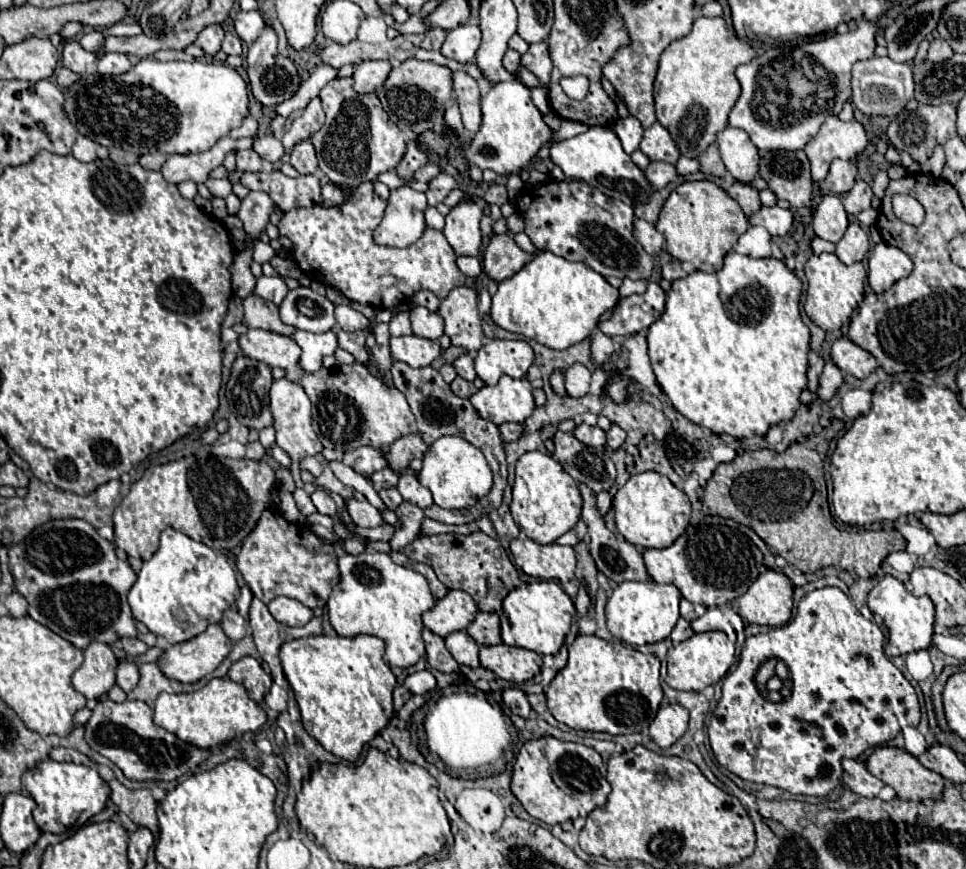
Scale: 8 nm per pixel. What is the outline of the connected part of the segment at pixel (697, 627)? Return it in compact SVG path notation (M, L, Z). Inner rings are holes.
M709 607L707 613L703 617L697 617L691 621L691 627L695 633L703 633L703 631L723 631L729 635L729 641L735 643L735 629L731 627L731 623L725 619L723 611L719 607Z

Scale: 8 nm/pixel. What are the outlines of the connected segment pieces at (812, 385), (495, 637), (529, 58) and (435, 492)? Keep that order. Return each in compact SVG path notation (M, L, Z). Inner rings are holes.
M820 358L816 365L813 365L810 368L808 368L808 371L807 371L807 379L808 379L807 388L814 393L817 390L818 383L819 383L819 376L823 371L824 365L825 365L824 359Z
M477 613L475 621L467 627L467 633L479 645L497 645L501 643L501 627L497 613Z
M545 41L529 45L529 51L521 57L521 65L527 67L539 81L545 91L549 91L549 81L551 81L551 69L553 61L549 57L549 47Z
M447 435L439 437L423 455L423 467L419 471L419 481L433 495L433 501L443 509L469 509L479 499L489 495L493 487L493 473L483 457L483 453L463 437Z

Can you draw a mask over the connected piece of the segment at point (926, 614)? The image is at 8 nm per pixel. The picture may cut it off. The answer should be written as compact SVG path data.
M885 575L869 593L867 597L869 609L879 615L889 629L889 639L885 645L885 653L889 657L907 655L919 649L929 649L933 643L933 621L935 621L935 607L933 601L925 597L915 597L905 589L905 585L895 579L893 575Z

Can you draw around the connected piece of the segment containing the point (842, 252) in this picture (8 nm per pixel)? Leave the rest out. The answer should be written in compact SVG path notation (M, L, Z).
M851 223L845 235L841 237L841 241L837 243L835 255L841 259L841 263L851 265L851 263L863 261L863 257L869 253L869 247L871 243L869 243L867 233L857 223Z

